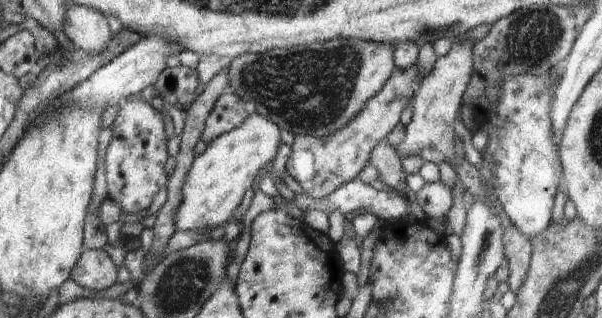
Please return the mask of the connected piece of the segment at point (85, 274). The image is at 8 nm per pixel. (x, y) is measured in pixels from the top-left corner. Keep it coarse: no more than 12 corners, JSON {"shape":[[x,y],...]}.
{"shape":[[103,249],[84,250],[70,278],[105,291],[117,266]]}

